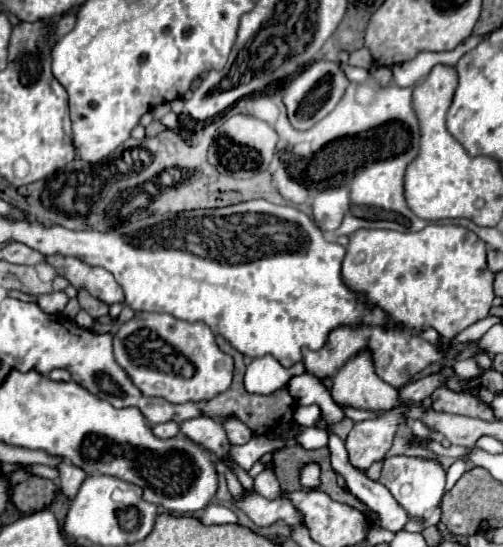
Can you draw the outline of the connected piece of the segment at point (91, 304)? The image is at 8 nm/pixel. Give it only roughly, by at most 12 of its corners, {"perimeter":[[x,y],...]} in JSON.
{"perimeter":[[85,289],[79,291],[81,309],[89,315],[105,317],[109,305],[91,297]]}

